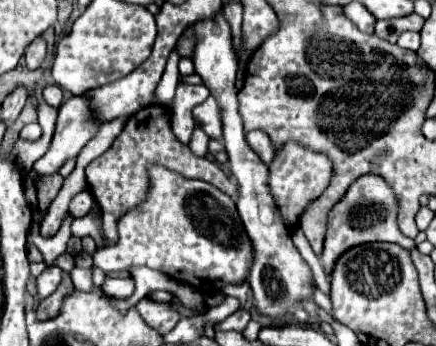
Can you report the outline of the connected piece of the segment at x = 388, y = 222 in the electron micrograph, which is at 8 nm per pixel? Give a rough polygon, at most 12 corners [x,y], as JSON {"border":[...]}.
{"border":[[375,175],[351,185],[329,213],[327,277],[349,247],[415,245],[397,229],[397,201]]}

